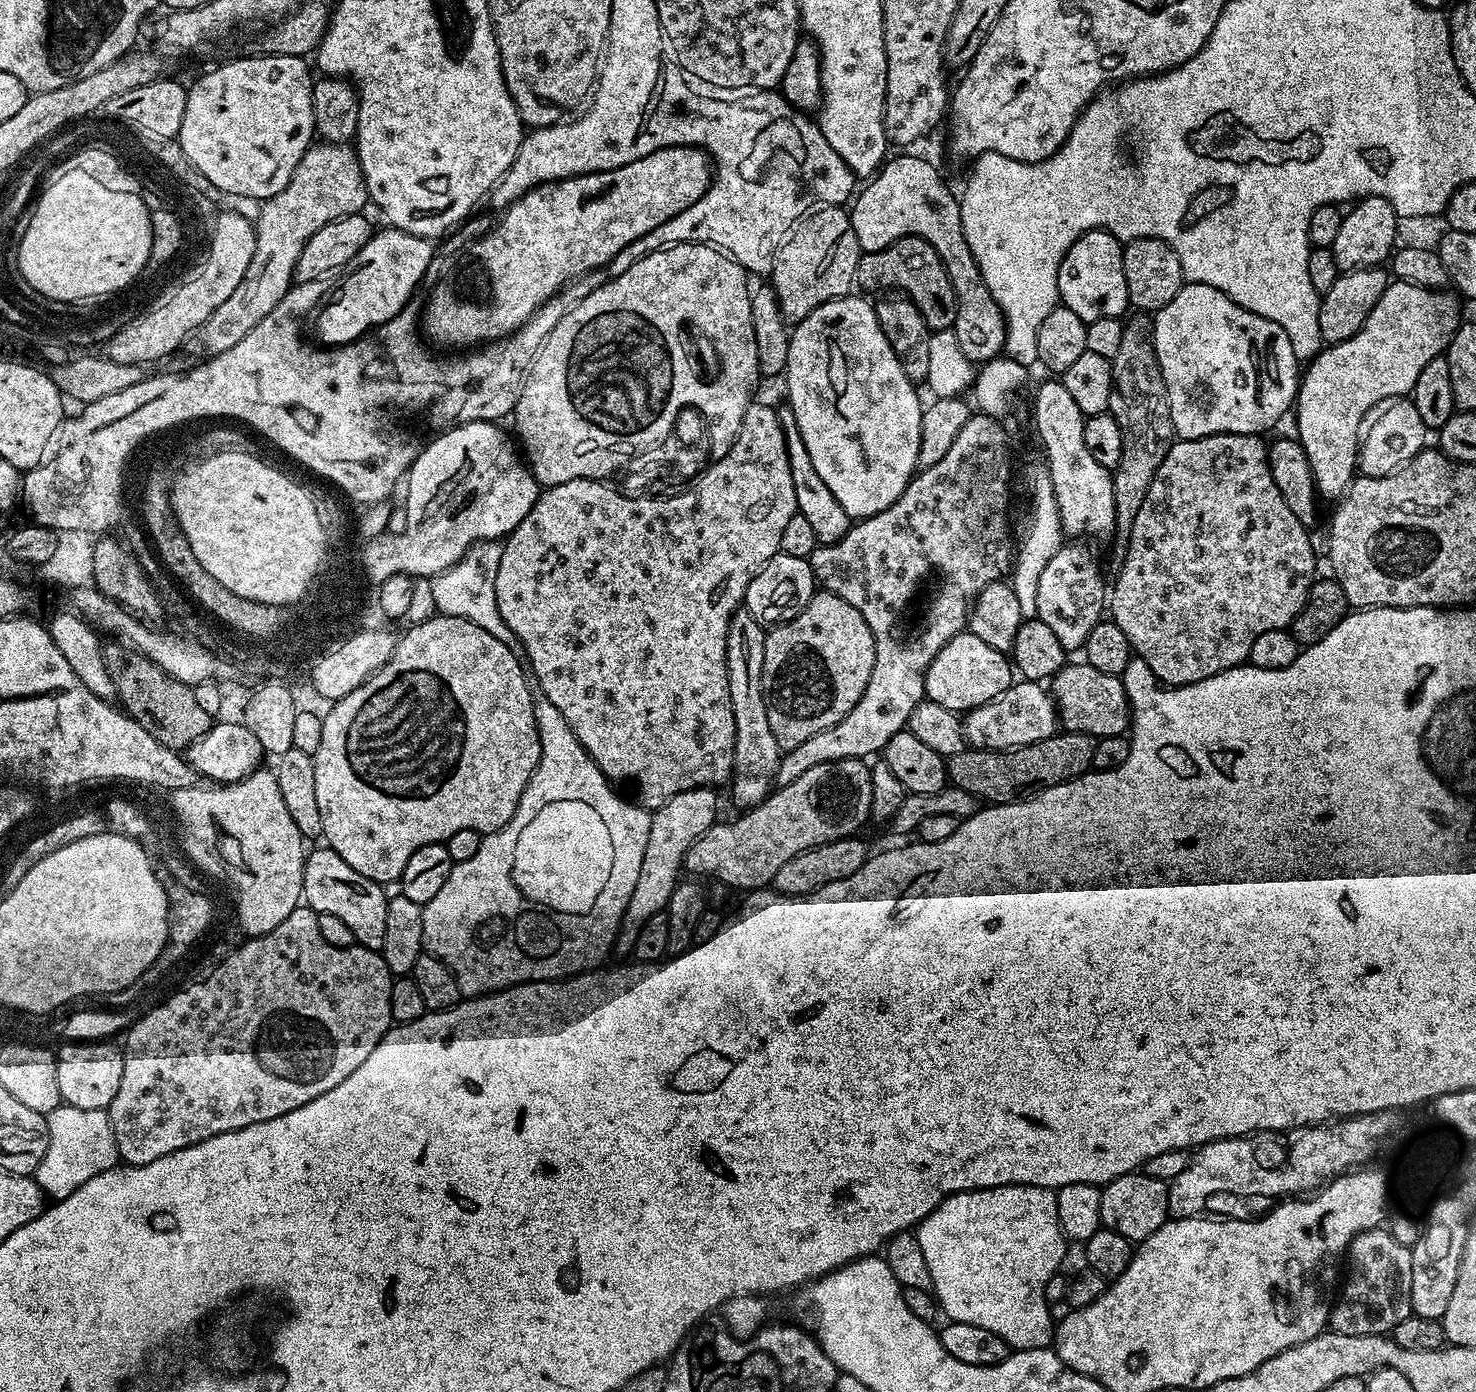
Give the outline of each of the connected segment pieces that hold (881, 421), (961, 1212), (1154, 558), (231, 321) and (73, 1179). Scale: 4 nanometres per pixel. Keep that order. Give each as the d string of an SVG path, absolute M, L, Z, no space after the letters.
M849 294L819 304L806 319L799 321L790 332L792 341L786 369L786 404L794 414L802 442L806 442L810 462L814 462L814 470L826 482L830 494L842 502L842 510L846 510L849 518L878 514L906 490L918 471L916 462L924 417L917 385L902 370L902 362L898 362L886 334L882 334L875 307L859 298L864 299Z
M1007 1184L997 1188L975 1188L972 1192L956 1192L953 1196L946 1196L921 1224L917 1224L914 1235L918 1245L922 1248L923 1257L926 1258L930 1278L933 1279L931 1291L939 1311L948 1315L951 1322L970 1322L970 1326L983 1326L986 1330L993 1331L1008 1343L1009 1349L1023 1350L1025 1348L1048 1348L1054 1340L1053 1309L1046 1300L1046 1282L1061 1271L1060 1263L1064 1260L1064 1244L1066 1237L1058 1222L1058 1202L1053 1189L1039 1188L1029 1184Z
M1223 432L1217 436L1203 436L1201 440L1181 440L1177 439L1170 446L1170 450L1166 454L1166 458L1162 458L1162 466L1158 466L1158 474L1154 474L1154 482L1150 482L1150 490L1146 490L1146 498L1142 501L1142 510L1138 510L1138 518L1134 518L1134 526L1130 530L1130 542L1128 543L1128 553L1124 559L1124 565L1118 570L1120 576L1116 580L1116 585L1110 588L1110 619L1118 626L1118 630L1122 630L1122 634L1126 634L1126 638L1130 642L1133 653L1139 659L1143 660L1145 668L1151 670L1153 677L1157 681L1161 680L1164 686L1179 686L1181 684L1197 684L1206 678L1210 678L1219 672L1225 672L1231 668L1241 667L1247 661L1250 654L1250 646L1254 642L1254 638L1259 638L1261 634L1266 634L1266 630L1278 630L1279 628L1288 628L1294 618L1302 610L1302 606L1308 597L1308 591L1312 589L1313 580L1317 579L1316 572L1316 552L1312 549L1312 540L1309 529L1302 526L1302 522L1298 522L1298 518L1294 518L1294 514L1290 510L1290 506L1286 506L1286 498L1282 498L1282 494L1278 491L1278 486L1274 486L1274 478L1270 474L1270 466L1268 465L1268 449L1265 441L1259 435L1243 436L1242 434L1234 434L1233 432Z
M311 155L303 156L283 190L261 203L260 213L254 221L254 256L250 258L250 266L246 266L246 274L242 274L242 282L238 282L234 293L210 314L210 318L194 334L194 341L203 350L203 355L217 356L232 349L248 336L254 326L260 324L266 314L270 314L278 302L287 297L294 284L298 254L302 254L304 243L318 234L322 226L338 218L363 213L364 207L369 207L364 175L355 159L326 165L325 176L312 172L312 159Z
M62 1102L46 1117L49 1145L34 1173L36 1184L43 1190L45 1197L53 1201L70 1198L70 1194L90 1182L90 1178L117 1167L120 1151L114 1142L114 1130L110 1126L107 1111L78 1110Z

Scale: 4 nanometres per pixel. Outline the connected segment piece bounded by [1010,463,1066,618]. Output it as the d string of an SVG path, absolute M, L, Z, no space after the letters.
M1043 463L1032 468L1032 477L1028 484L1032 487L1032 521L1028 524L1028 533L1024 541L1019 541L1014 552L1014 563L1010 568L1010 583L1014 594L1018 597L1018 606L1022 606L1022 614L1026 618L1036 614L1036 587L1042 570L1046 570L1046 562L1058 554L1058 550L1065 543L1064 527L1058 514L1058 502L1054 498L1054 486L1050 482L1050 474Z

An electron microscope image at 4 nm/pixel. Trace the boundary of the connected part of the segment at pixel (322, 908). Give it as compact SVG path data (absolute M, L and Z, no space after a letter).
M321 846L304 857L304 895L303 903L317 914L335 914L341 922L346 922L354 934L356 944L369 948L371 952L380 952L386 938L386 906L389 897L384 896L385 889L370 878L362 878L358 870L346 866L338 858L335 850Z

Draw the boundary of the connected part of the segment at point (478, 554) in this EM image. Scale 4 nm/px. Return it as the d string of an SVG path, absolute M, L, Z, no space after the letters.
M479 540L462 554L462 558L446 571L431 577L432 600L436 603L435 611L442 616L457 616L474 622L474 626L482 626L486 634L494 634L498 642L502 642L518 657L524 656L524 648L518 638L502 622L502 614L498 614L498 602L494 594L494 578L498 578L498 562L502 562L503 543L500 540Z

